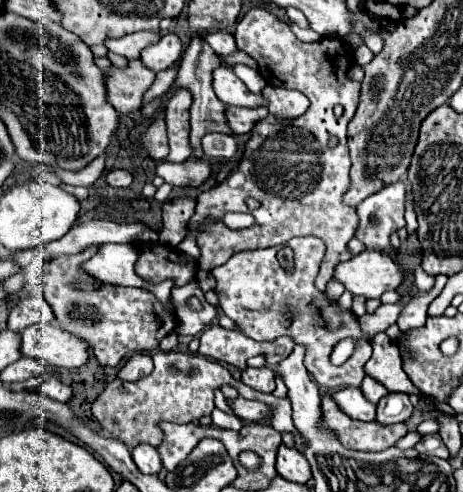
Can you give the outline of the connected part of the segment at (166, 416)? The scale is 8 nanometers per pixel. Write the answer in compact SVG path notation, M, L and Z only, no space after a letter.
M158 351L154 357L154 371L148 377L142 377L138 381L122 381L114 379L106 385L106 389L98 395L98 399L92 403L92 415L98 419L98 423L110 431L116 439L122 443L136 447L140 443L150 443L158 447L162 443L162 431L158 429L158 421L170 421L170 423L192 423L204 415L210 415L214 409L214 389L232 383L242 397L246 399L258 399L272 409L271 425L280 433L292 433L294 435L294 447L298 451L304 451L304 439L296 431L292 419L292 407L288 398L277 398L274 395L260 393L242 381L232 379L226 367L222 367L218 361L210 361L198 353L182 353L182 351Z

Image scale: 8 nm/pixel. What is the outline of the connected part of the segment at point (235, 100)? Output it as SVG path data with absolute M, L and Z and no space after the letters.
M226 65L214 69L214 91L224 105L248 109L268 107L268 101L260 93L250 93L248 87Z

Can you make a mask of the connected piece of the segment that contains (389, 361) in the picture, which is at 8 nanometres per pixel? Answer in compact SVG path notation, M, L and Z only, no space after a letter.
M386 333L374 335L372 347L374 347L374 353L372 353L370 361L366 363L366 373L372 379L378 379L388 391L416 393L420 397L428 397L424 393L418 393L418 389L412 385L412 381L404 373L400 349Z

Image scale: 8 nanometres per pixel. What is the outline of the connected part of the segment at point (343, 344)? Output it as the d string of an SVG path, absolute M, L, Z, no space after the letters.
M352 339L340 341L340 343L334 347L330 361L332 361L334 365L342 365L342 363L352 355L352 351L354 351L354 343L352 343Z

